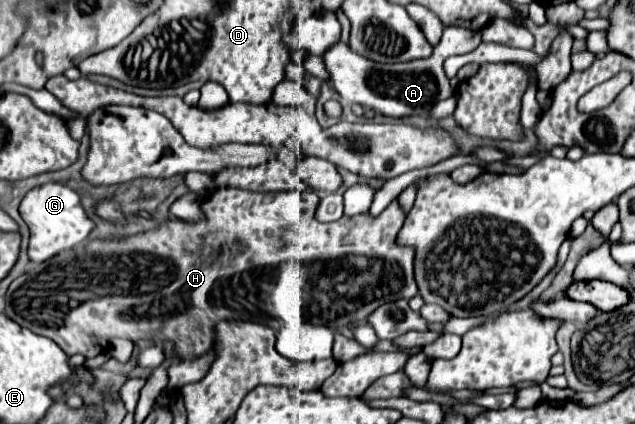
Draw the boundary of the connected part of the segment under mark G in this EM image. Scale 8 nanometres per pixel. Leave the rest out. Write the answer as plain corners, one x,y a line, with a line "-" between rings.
57,182
43,184
43,186
37,186
31,192
27,192
27,196
23,198
23,202
19,206
19,212
31,228
29,258
33,262
45,262
45,260
57,256
61,250
71,250
73,246
87,240
87,236
95,228
95,222
87,216
87,212
81,206
79,194
75,190
71,190
69,186
57,184

